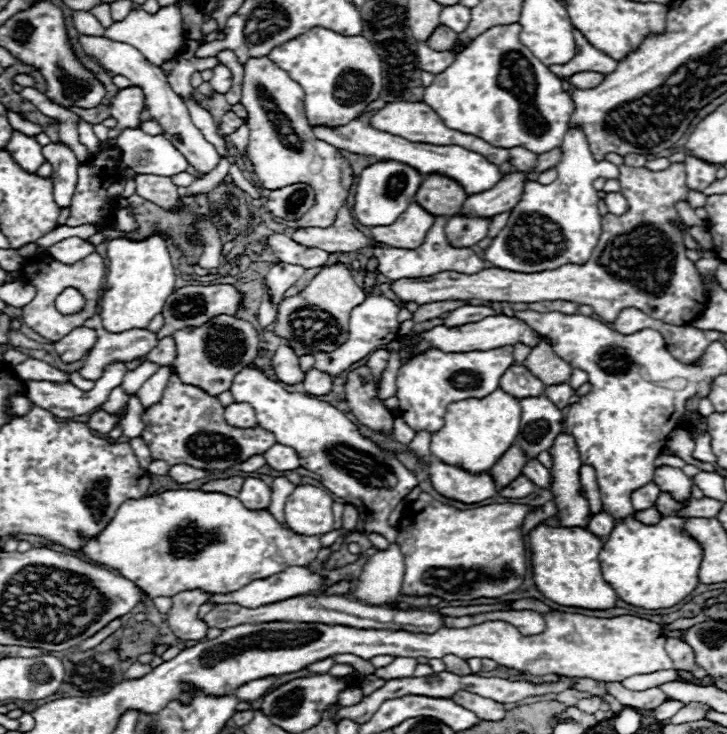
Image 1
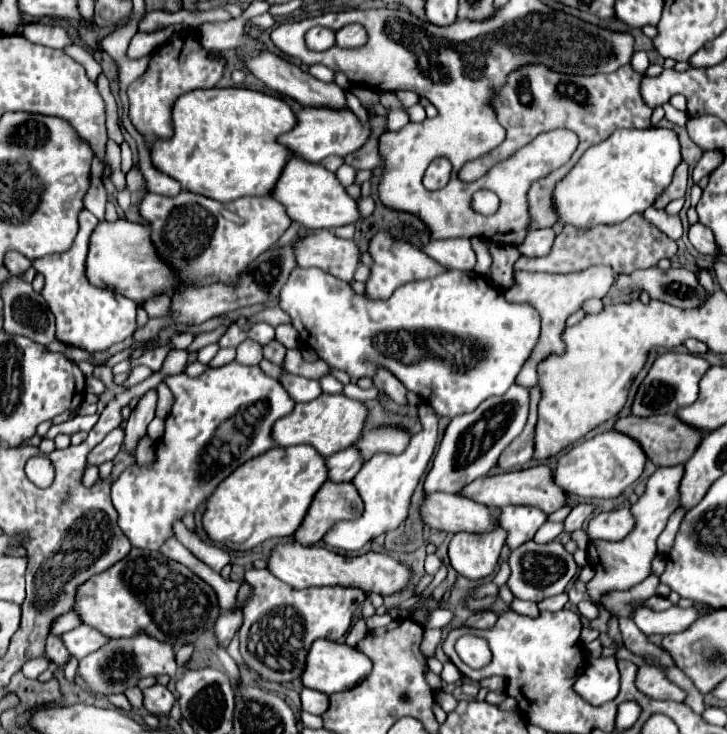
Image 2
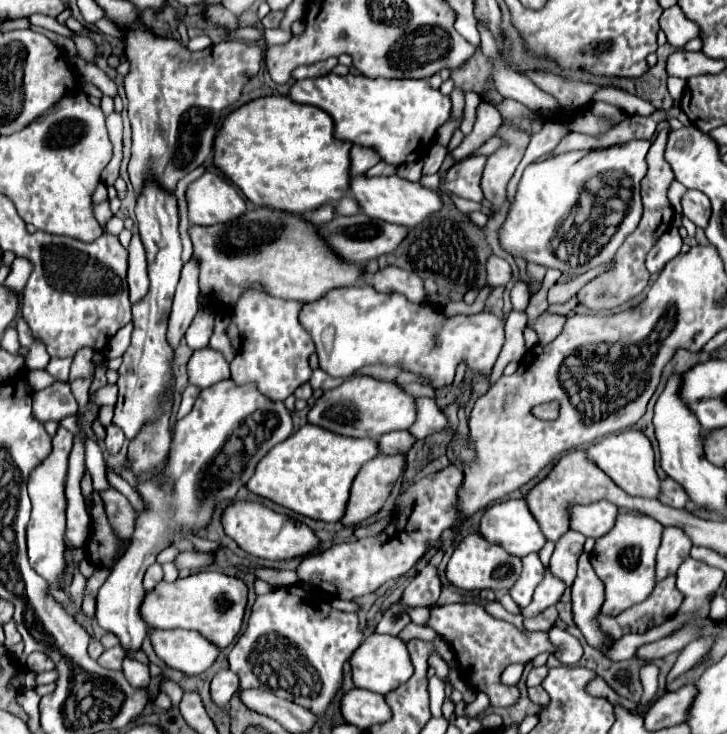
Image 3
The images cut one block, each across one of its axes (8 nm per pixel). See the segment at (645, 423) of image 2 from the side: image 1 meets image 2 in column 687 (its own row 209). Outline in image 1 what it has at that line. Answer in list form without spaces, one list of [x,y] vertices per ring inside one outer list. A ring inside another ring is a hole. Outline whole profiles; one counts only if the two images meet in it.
[[[440,174],[424,176],[420,192],[416,192],[416,204],[420,204],[432,216],[456,216],[466,200],[464,188]]]

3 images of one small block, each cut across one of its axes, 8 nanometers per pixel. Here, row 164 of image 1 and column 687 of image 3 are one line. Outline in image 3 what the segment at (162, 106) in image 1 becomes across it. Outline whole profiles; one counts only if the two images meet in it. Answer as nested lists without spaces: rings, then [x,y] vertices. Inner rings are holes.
[[[690,190],[684,194],[682,198],[682,208],[684,208],[684,214],[700,228],[706,228],[708,226],[708,220],[710,220],[710,200],[698,192],[698,190]]]

